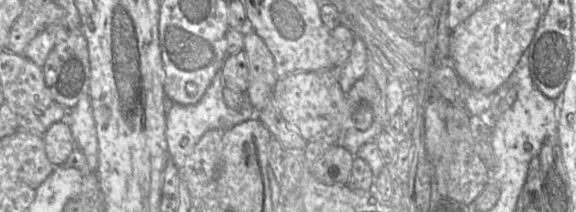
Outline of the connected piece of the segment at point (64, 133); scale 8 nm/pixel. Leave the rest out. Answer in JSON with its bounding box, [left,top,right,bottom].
[43,120,75,166]

